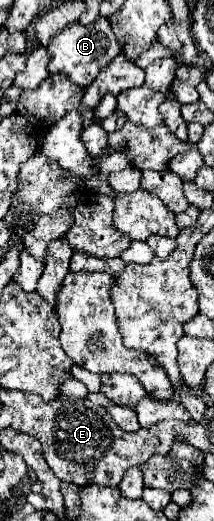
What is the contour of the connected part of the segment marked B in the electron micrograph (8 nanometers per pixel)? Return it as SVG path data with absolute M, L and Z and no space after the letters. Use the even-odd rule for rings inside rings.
M100 16L96 22L92 22L88 26L82 26L78 22L66 26L60 34L56 34L50 40L50 44L46 48L52 56L52 60L48 64L48 70L66 74L72 82L80 84L82 88L90 86L92 80L98 76L98 72L120 54L120 46L116 42L116 36L110 28L108 18L104 18L104 16Z

